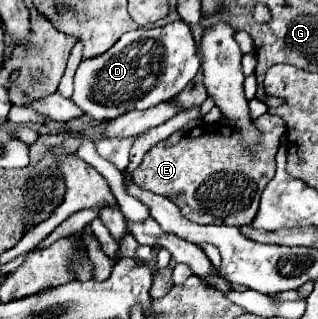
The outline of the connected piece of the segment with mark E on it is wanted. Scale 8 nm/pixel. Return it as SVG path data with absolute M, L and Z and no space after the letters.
M264 113L254 119L254 127L260 131L260 143L248 151L244 147L240 131L224 123L202 123L190 129L176 145L154 145L142 159L140 167L132 173L136 185L172 199L182 215L200 225L248 225L252 223L258 201L274 177L274 155L284 135L284 121L276 115Z

